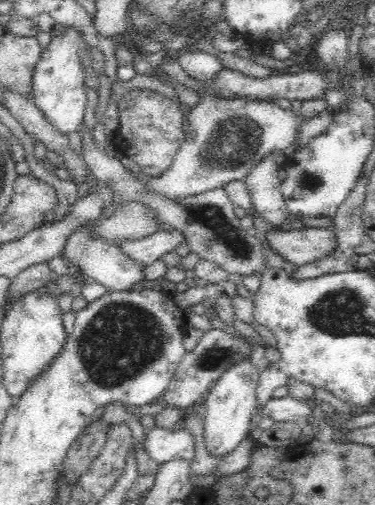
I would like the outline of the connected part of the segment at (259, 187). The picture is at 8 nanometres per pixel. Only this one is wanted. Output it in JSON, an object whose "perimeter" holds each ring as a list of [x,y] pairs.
{"perimeter":[[[275,151],[261,159],[261,162],[247,173],[244,182],[256,212],[270,227],[285,228],[290,213],[280,190],[279,166],[276,164],[280,153],[281,151]]]}

